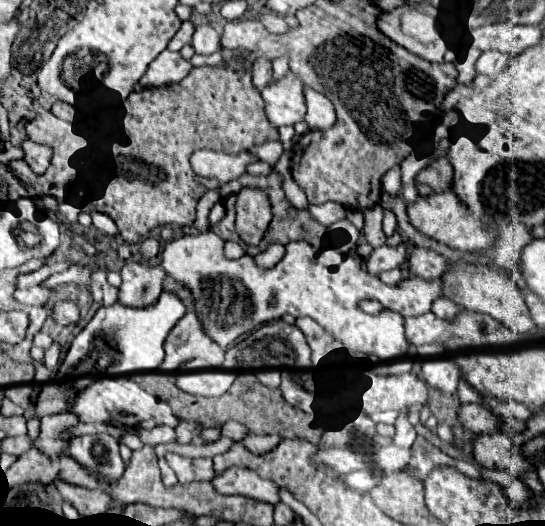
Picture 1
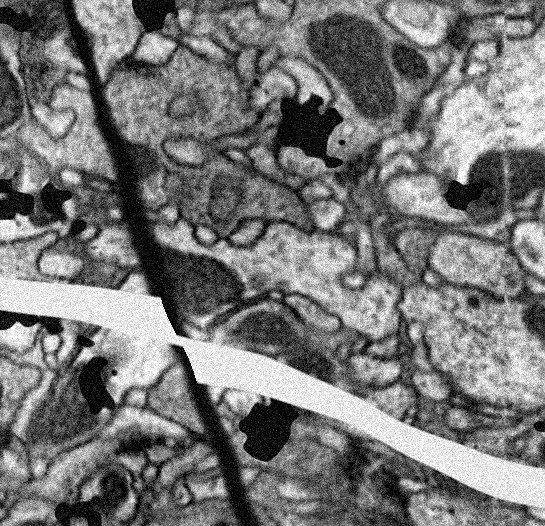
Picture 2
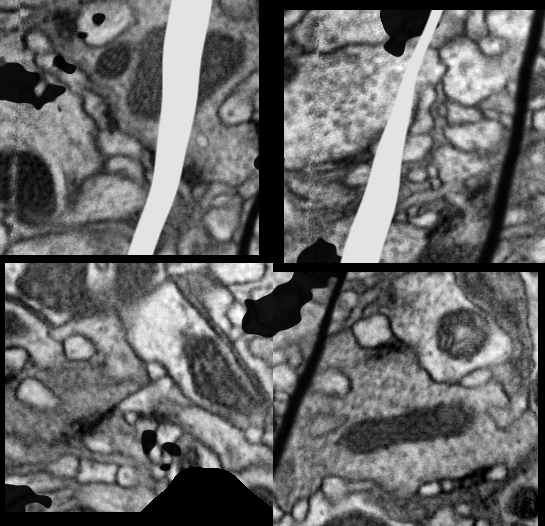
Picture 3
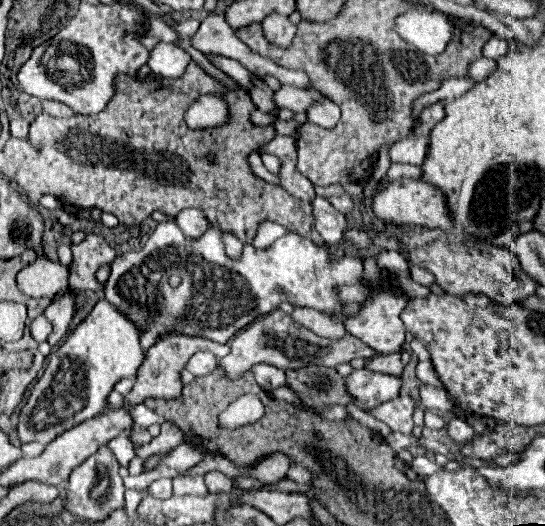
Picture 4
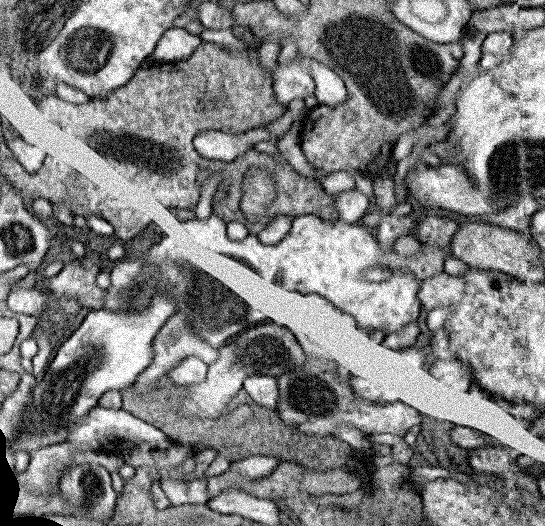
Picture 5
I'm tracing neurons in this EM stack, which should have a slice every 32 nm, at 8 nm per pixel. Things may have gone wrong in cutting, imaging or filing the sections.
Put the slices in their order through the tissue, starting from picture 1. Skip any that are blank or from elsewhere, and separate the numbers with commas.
1, 5, 2, 3, 4

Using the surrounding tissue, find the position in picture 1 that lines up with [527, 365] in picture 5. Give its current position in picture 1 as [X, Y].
[513, 364]

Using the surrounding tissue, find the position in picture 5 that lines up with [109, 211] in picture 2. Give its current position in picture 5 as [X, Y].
[72, 246]

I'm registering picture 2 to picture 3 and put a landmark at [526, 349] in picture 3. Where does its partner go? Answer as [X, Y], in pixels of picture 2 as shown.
[24, 55]

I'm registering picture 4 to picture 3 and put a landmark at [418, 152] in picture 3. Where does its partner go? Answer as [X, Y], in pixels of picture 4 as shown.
[432, 400]

